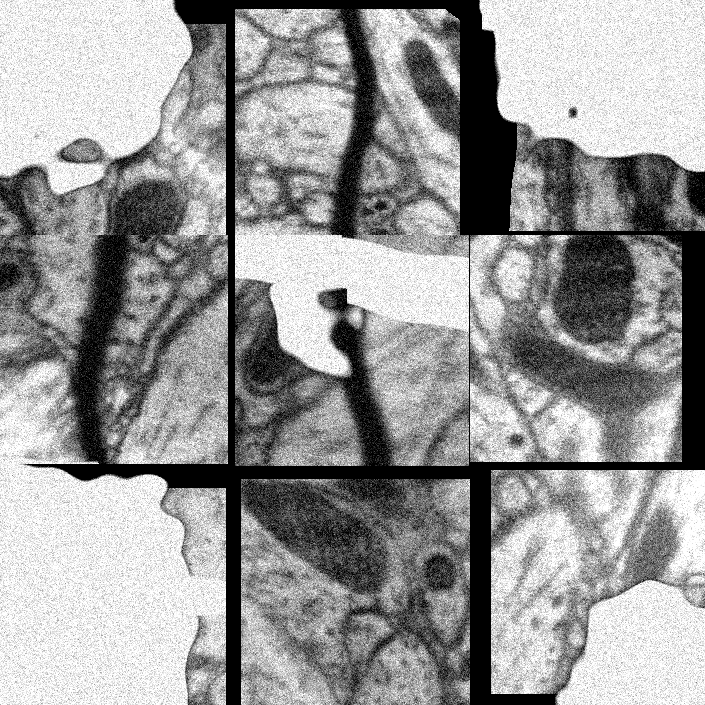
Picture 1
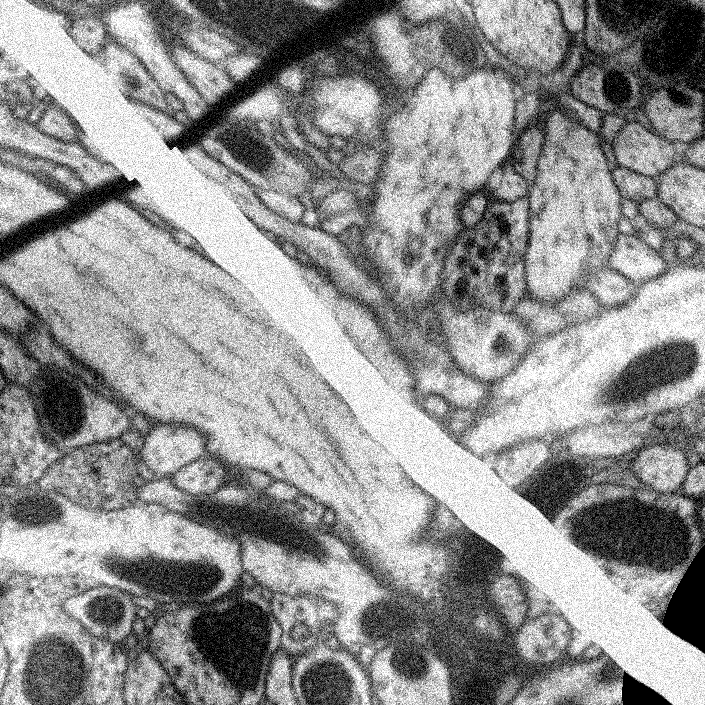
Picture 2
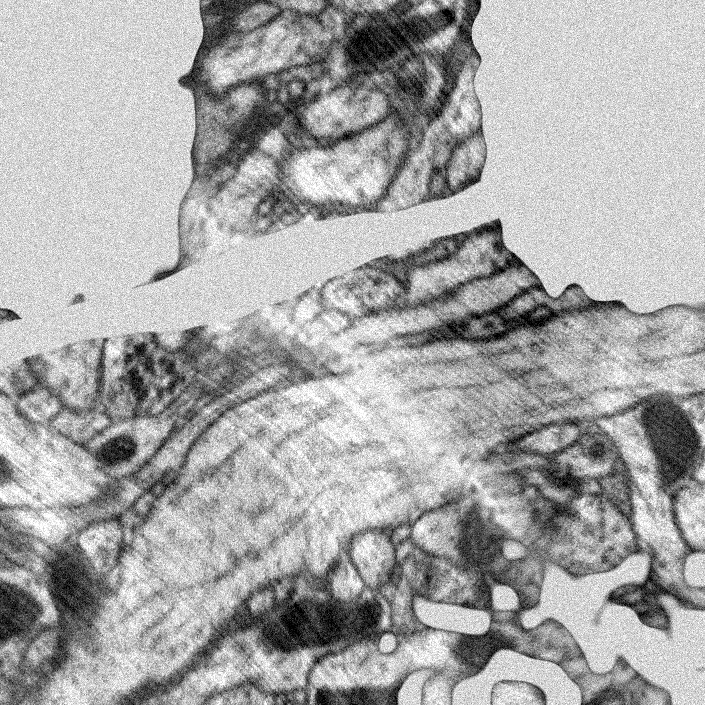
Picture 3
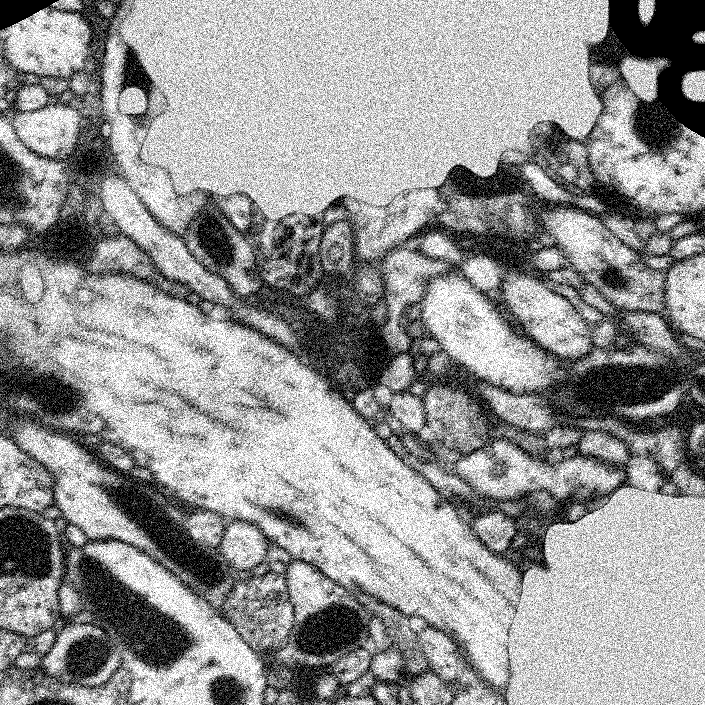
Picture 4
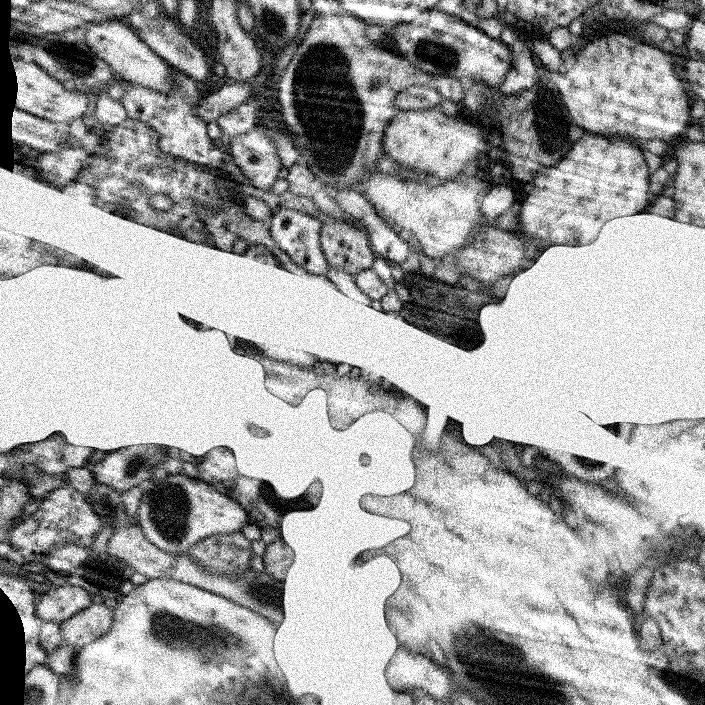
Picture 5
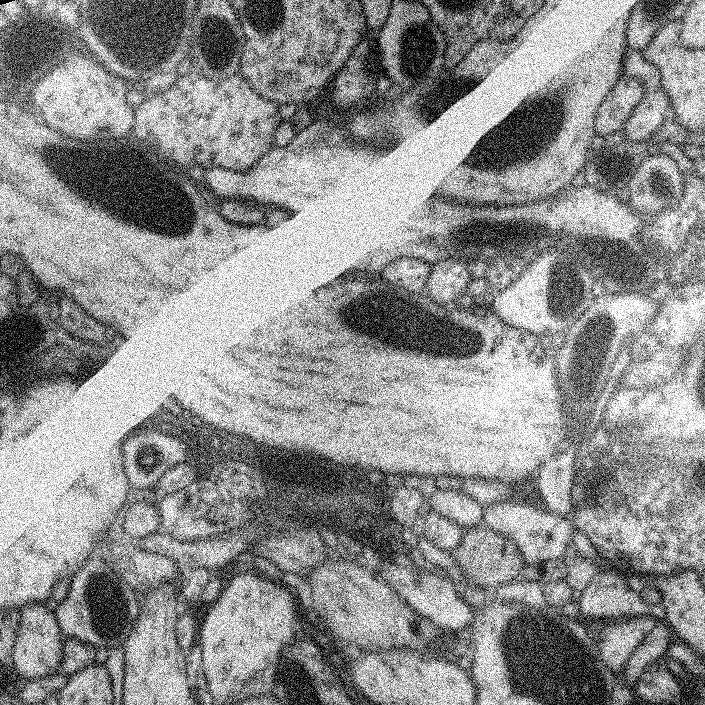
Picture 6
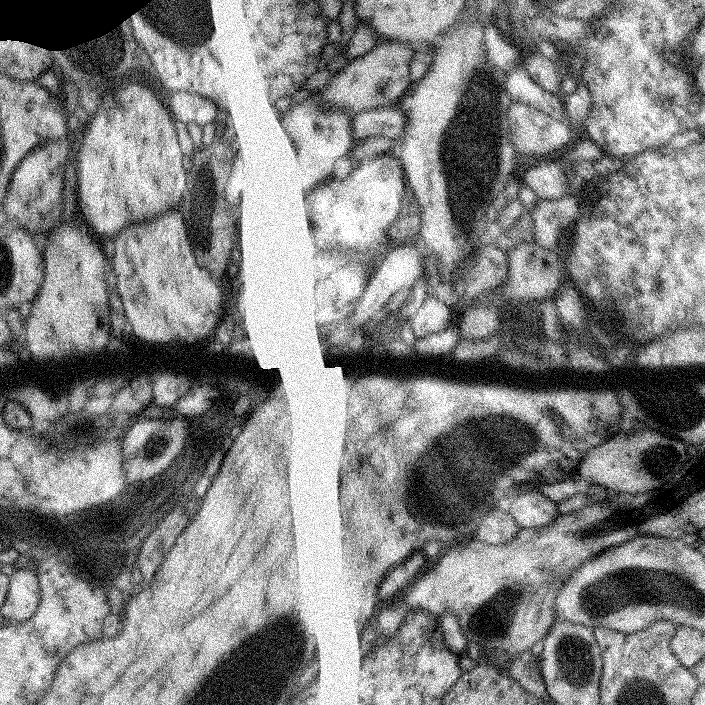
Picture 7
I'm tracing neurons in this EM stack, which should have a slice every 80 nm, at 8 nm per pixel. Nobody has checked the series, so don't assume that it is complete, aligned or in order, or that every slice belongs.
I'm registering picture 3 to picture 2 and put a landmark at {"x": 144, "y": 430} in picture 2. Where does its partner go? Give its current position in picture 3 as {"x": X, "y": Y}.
{"x": 395, "y": 535}

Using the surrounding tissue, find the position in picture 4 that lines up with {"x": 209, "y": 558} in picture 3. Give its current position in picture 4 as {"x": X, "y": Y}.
{"x": 130, "y": 382}

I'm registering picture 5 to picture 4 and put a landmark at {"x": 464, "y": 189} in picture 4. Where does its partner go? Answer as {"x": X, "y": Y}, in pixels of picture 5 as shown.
{"x": 548, "y": 147}

